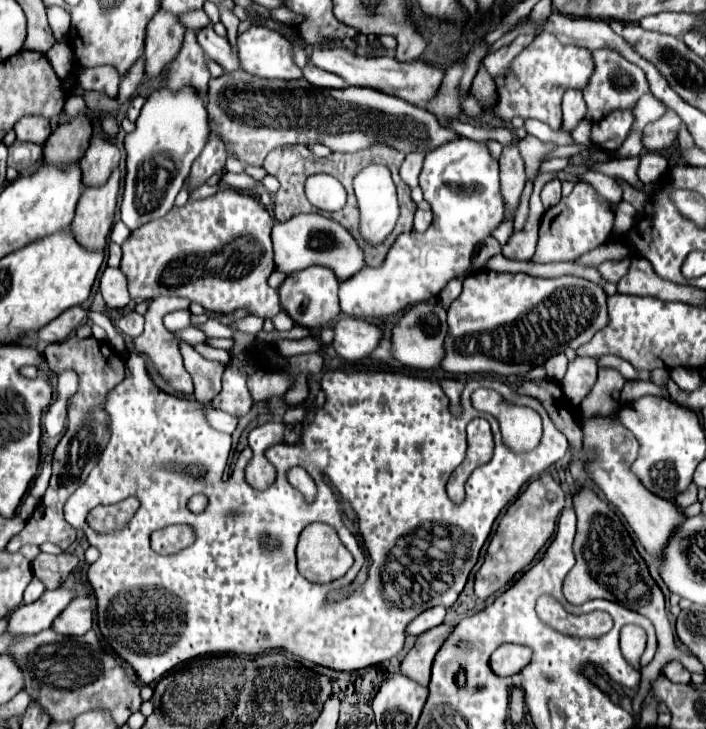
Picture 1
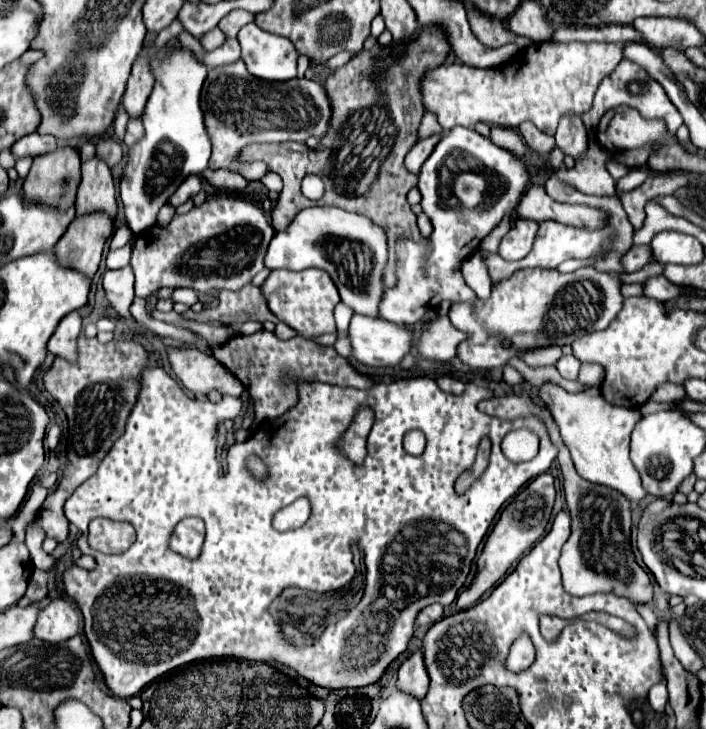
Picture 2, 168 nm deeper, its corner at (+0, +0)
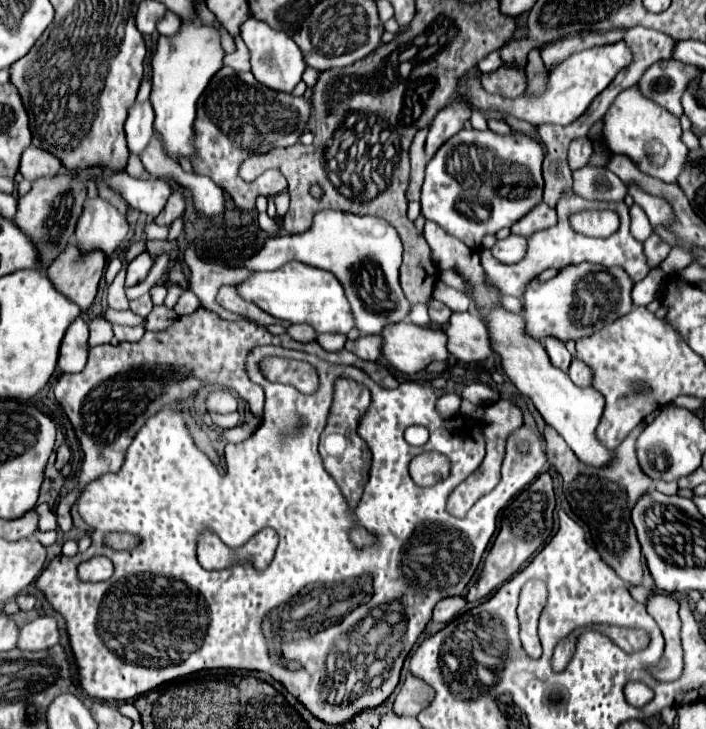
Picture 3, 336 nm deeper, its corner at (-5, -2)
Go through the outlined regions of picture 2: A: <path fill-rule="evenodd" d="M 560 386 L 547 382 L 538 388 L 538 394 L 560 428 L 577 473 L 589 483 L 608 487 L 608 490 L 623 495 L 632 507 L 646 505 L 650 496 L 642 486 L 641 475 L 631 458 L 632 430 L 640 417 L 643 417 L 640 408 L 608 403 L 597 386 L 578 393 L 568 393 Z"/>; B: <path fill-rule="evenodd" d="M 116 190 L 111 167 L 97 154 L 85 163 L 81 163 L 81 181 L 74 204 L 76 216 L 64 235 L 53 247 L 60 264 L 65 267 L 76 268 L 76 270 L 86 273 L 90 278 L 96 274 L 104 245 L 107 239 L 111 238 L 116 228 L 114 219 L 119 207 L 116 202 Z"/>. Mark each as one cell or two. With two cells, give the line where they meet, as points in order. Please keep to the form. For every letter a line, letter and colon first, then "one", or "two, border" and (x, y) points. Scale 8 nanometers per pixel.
A: one
B: two, border (76, 216), (99, 209), (106, 211), (114, 218)

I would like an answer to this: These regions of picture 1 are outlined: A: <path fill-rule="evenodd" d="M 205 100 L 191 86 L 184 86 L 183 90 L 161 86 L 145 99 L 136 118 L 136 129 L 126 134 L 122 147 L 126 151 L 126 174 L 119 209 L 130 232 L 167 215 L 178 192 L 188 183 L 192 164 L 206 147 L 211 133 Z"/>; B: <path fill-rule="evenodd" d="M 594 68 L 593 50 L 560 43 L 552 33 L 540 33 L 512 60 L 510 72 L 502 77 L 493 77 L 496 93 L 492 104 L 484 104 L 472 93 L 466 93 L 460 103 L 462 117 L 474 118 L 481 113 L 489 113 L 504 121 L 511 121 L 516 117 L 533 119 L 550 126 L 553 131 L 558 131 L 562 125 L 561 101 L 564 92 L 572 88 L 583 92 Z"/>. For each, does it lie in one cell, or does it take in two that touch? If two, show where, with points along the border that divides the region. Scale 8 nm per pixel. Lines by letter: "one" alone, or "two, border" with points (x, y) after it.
A: one
B: one

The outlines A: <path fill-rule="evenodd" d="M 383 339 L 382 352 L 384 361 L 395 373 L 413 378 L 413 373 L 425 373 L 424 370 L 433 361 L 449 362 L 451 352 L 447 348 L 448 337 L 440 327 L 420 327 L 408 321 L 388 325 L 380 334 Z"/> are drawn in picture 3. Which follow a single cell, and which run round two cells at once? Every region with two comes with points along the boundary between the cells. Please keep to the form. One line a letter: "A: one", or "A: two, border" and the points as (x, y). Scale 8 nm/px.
A: one

